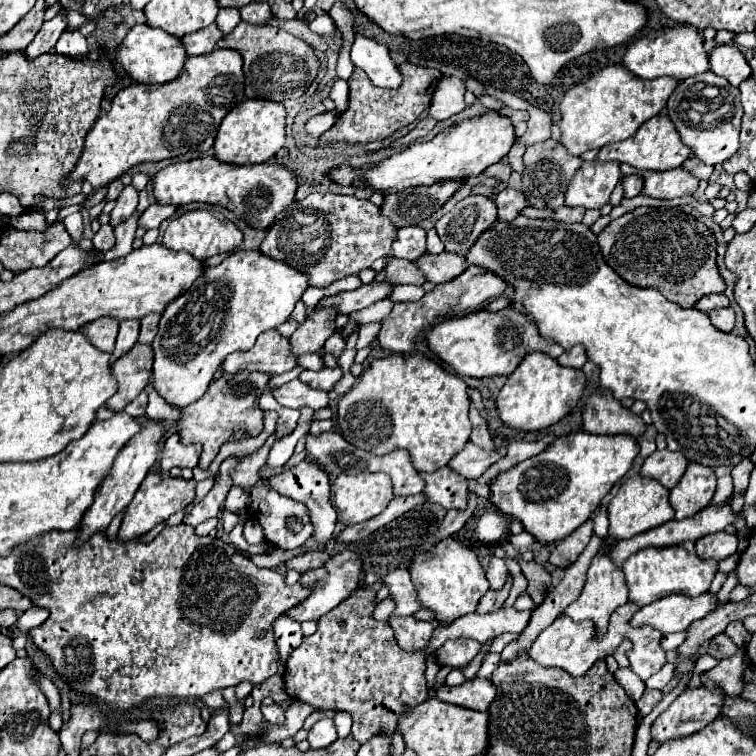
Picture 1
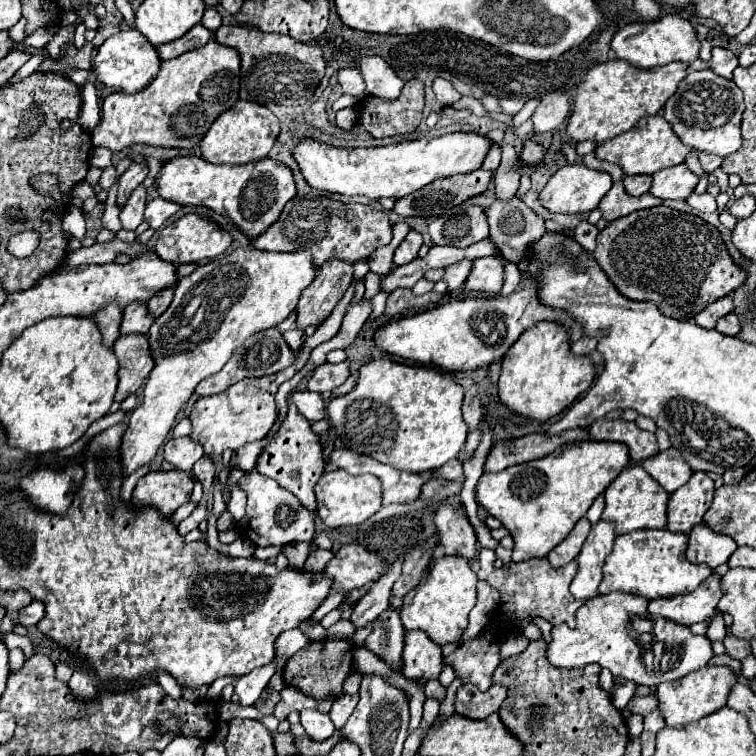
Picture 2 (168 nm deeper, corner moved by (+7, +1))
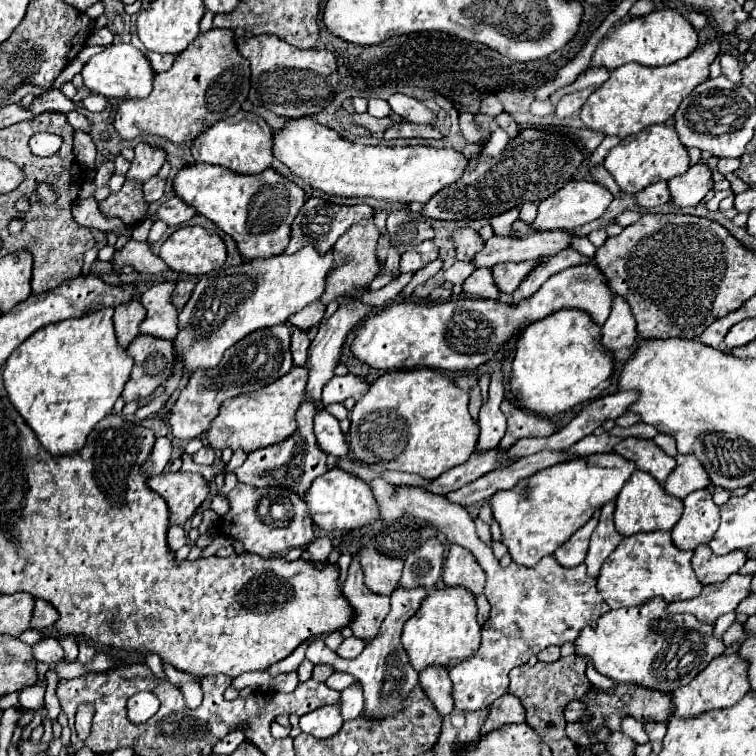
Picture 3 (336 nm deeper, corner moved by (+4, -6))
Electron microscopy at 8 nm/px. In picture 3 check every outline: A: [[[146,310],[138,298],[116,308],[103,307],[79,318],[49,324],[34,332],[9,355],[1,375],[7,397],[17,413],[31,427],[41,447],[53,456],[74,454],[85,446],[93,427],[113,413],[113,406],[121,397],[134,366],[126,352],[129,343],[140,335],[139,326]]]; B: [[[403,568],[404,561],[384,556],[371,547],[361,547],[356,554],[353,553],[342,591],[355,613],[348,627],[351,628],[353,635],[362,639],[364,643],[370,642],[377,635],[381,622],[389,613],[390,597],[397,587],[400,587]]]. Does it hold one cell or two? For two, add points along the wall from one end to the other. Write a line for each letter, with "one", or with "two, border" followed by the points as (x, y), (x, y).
A: two, border (114, 309), (111, 317), (114, 335), (116, 342), (125, 348)
B: two, border (356, 553), (357, 563), (363, 574), (364, 585), (375, 593), (389, 597)

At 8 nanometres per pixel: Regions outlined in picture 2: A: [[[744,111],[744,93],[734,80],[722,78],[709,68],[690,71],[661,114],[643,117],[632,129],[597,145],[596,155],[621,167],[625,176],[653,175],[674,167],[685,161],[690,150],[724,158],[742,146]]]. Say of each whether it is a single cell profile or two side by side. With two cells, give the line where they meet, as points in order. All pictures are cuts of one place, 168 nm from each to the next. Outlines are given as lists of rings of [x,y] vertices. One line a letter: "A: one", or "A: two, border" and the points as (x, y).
A: two, border (662, 113), (663, 118), (670, 125), (674, 134), (691, 149)

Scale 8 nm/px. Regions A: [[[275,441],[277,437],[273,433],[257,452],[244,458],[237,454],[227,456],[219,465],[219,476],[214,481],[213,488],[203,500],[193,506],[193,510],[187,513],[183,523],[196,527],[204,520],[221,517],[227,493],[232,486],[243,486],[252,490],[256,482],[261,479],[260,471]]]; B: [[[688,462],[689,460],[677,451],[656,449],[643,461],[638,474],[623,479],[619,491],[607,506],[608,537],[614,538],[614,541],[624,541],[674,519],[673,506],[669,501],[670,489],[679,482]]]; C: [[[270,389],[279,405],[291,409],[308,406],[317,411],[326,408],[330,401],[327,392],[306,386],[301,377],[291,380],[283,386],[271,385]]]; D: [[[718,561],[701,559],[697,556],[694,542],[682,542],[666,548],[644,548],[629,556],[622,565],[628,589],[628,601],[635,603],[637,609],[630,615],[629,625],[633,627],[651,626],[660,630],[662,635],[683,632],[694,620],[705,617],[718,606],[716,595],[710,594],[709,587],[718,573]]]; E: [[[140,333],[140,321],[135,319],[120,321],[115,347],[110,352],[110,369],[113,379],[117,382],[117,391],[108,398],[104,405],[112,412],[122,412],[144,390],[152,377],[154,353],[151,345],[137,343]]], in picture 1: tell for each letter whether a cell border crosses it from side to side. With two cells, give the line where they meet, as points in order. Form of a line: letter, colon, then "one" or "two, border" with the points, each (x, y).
A: two, border (243, 458), (230, 473), (233, 485)
B: two, border (638, 474), (650, 477), (669, 489)
C: one
D: two, border (707, 591), (693, 597), (684, 593), (669, 593), (637, 608)
E: two, border (136, 342), (127, 353), (121, 355), (110, 365)

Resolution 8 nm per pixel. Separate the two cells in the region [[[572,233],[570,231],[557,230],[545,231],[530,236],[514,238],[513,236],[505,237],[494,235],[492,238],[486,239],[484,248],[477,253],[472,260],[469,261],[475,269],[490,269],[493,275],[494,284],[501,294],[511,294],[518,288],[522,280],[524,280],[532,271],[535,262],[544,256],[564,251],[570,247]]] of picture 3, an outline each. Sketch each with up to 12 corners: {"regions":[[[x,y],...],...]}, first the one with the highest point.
{"regions":[[[557,230],[514,238],[494,235],[469,261],[475,269],[538,261],[570,247]],[[534,261],[496,264],[490,272],[501,294],[511,294]]]}

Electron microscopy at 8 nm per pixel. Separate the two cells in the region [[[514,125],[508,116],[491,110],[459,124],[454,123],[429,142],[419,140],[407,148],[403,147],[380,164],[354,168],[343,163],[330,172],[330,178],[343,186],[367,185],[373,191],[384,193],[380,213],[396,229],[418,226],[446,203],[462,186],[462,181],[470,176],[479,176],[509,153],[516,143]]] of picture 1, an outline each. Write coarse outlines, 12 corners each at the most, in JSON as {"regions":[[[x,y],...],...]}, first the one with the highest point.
{"regions":[[[491,110],[330,178],[381,193],[464,181],[516,143]],[[462,181],[384,193],[381,216],[396,229],[435,214]]]}

